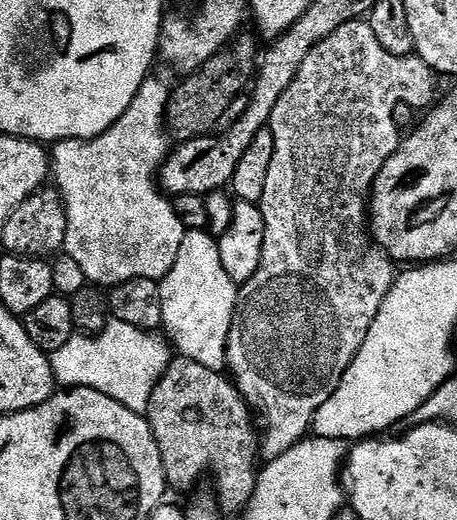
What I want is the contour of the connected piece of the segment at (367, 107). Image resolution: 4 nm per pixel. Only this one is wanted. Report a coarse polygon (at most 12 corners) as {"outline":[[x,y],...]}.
{"outline":[[342,24],[274,107],[227,369],[298,444],[398,275],[370,199],[437,75]]}

